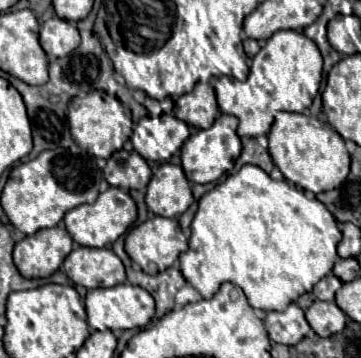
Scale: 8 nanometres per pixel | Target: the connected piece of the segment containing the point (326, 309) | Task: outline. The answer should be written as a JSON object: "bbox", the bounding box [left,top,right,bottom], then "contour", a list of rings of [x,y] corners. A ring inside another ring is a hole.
{"bbox":[305,301,345,337],"contour":[[[315,301],[305,315],[319,337],[331,337],[345,327],[345,313],[335,305],[335,301]]]}

